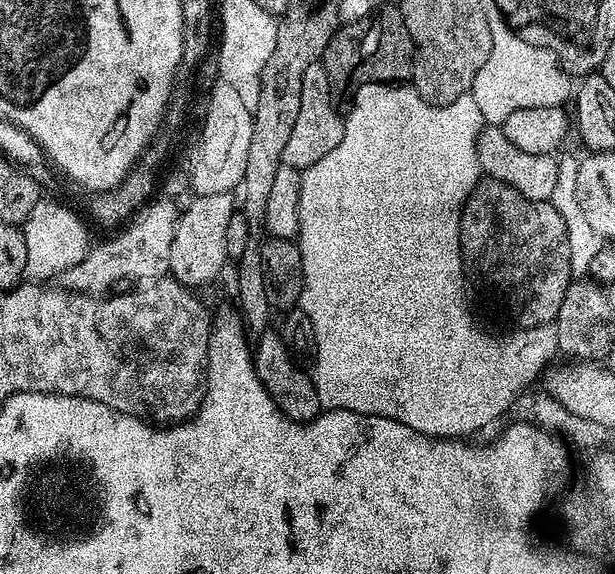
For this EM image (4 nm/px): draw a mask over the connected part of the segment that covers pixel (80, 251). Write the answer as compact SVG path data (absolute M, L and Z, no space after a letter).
M41 199L37 203L37 207L33 207L29 219L21 226L25 235L26 276L32 282L50 282L50 277L51 280L58 278L59 274L65 272L69 267L86 259L89 252L89 244L87 245L88 222L82 216L80 217L69 206L62 205L59 201Z

